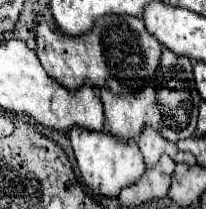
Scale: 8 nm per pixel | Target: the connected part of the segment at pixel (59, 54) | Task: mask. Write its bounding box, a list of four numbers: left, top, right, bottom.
[36,16,162,94]

